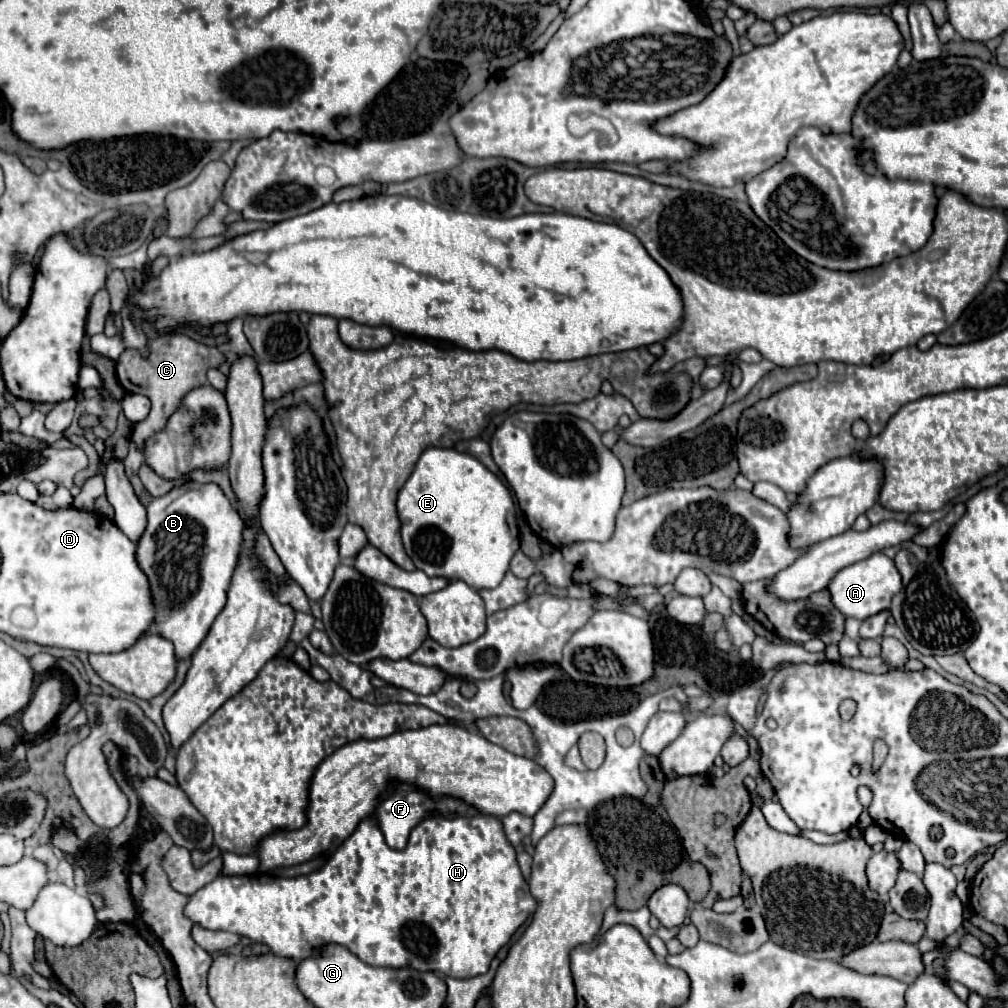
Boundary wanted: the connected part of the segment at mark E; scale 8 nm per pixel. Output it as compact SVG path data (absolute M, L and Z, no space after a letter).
M429 447L423 451L423 455L419 457L411 477L407 479L407 483L401 487L399 495L397 495L397 515L399 515L399 521L401 521L401 541L403 541L403 549L405 553L409 555L409 559L415 563L417 569L425 571L429 577L443 577L443 579L449 579L449 581L455 581L455 579L461 579L465 581L469 587L473 587L475 591L481 591L481 589L495 589L501 581L503 581L503 575L507 573L509 569L509 561L511 557L515 555L515 551L519 551L519 533L517 533L517 523L515 523L515 505L513 505L513 499L511 499L511 493L509 489L503 485L503 481L493 475L483 463L479 463L475 457L467 455L467 453L459 453L455 449L441 449L441 447Z

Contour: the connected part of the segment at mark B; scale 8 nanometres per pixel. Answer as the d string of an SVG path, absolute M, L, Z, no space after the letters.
M195 481L185 483L173 487L167 495L157 497L147 505L147 527L137 541L135 559L149 579L151 597L155 605L153 629L175 645L177 661L187 659L195 653L195 649L209 633L211 623L225 607L229 581L241 549L241 531L243 531L241 517L237 515L229 499L223 495L223 491L213 483L209 485L201 485Z

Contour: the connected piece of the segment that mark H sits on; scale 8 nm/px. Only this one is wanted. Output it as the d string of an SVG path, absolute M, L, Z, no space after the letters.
M477 815L477 817L427 817L423 819L409 835L409 843L403 851L391 849L385 843L383 833L379 831L377 823L373 819L363 819L355 833L331 855L331 859L319 869L313 871L309 875L303 877L293 877L293 879L283 879L277 875L263 875L263 873L255 873L255 875L243 875L243 877L233 877L233 875L219 875L215 881L207 883L203 889L199 889L195 895L191 895L191 899L187 901L183 915L203 927L203 929L211 929L211 931L231 931L243 937L249 937L251 941L259 941L265 943L275 955L279 957L287 957L287 959L305 959L309 955L315 955L313 949L325 945L325 943L339 943L343 947L347 947L353 955L357 955L361 961L365 961L371 967L407 967L407 969L415 969L415 971L435 971L441 975L449 975L455 979L473 979L477 975L483 975L489 971L489 965L493 961L493 957L497 955L497 951L507 945L511 941L511 937L515 935L515 931L527 921L527 917L535 911L535 899L531 899L529 887L519 871L517 859L515 859L515 849L509 845L509 841L505 839L503 833L503 825L499 819L491 817L491 815Z

